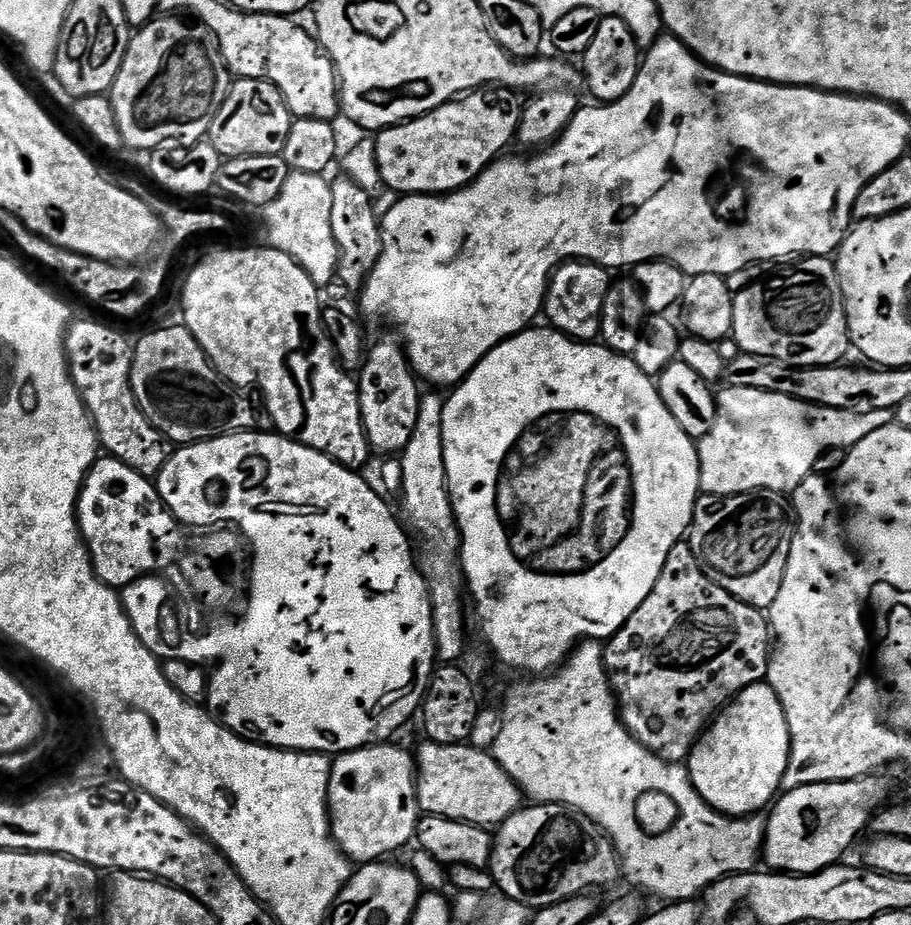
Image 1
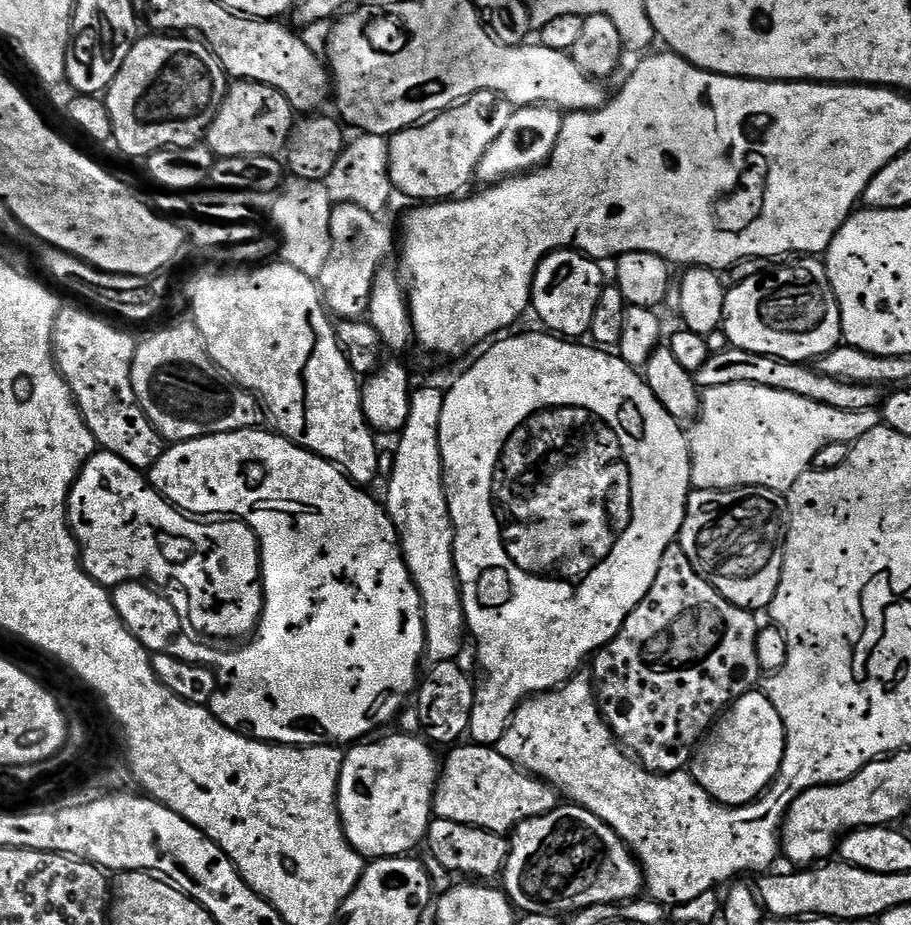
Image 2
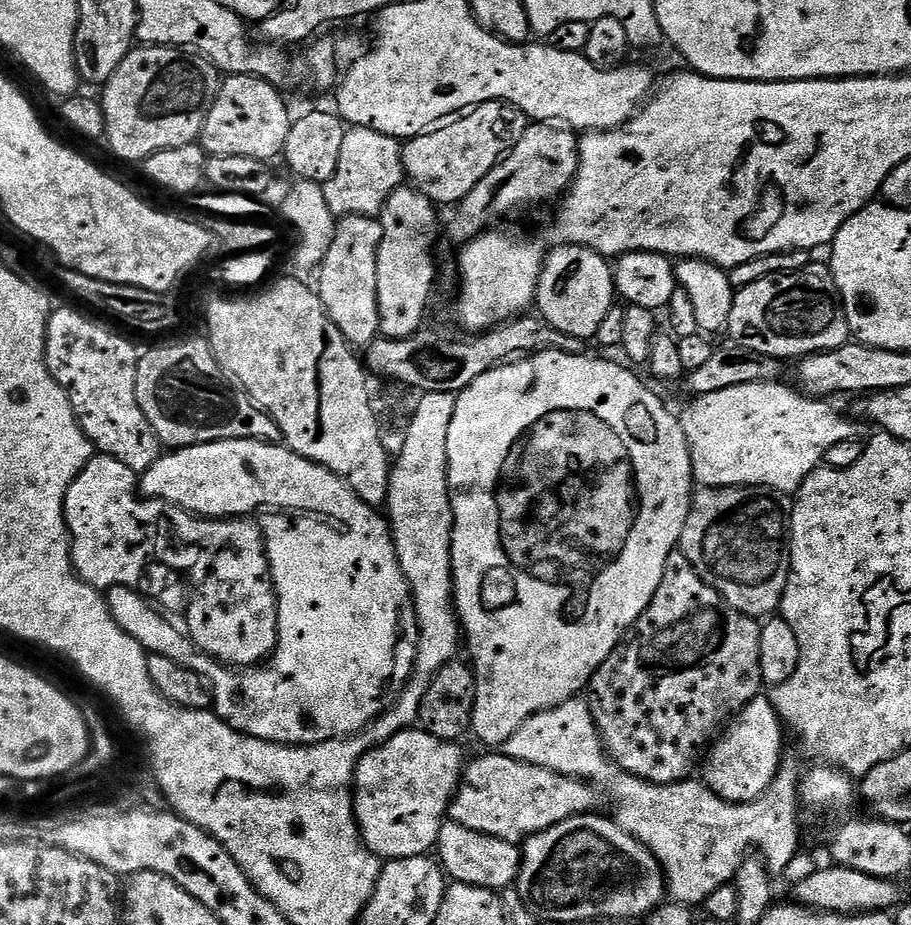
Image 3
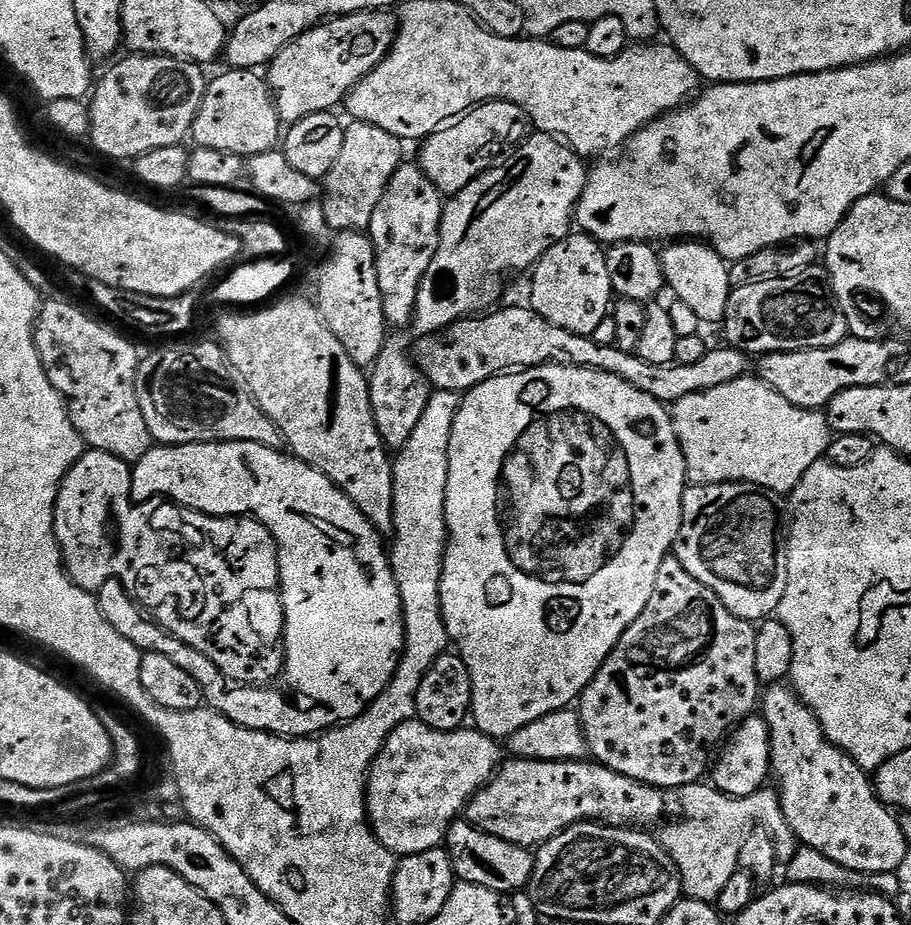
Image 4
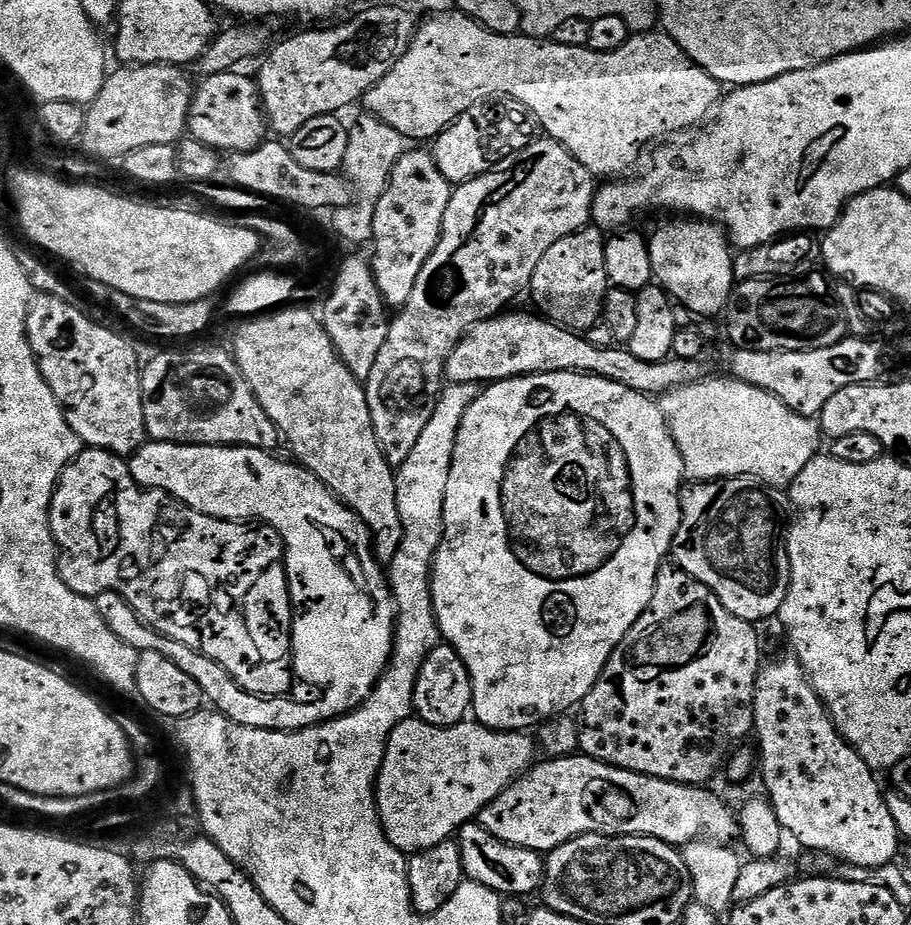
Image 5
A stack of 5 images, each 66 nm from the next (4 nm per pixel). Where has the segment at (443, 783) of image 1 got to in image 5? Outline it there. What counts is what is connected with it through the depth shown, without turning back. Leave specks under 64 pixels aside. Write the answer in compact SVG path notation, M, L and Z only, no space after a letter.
M583 754L558 756L537 762L523 776L512 781L512 785L490 806L482 809L478 823L494 838L510 846L522 846L541 854L553 852L558 846L578 838L582 834L602 834L603 836L649 836L673 846L690 844L694 840L707 838L717 844L731 845L738 836L738 816L728 809L728 804L720 796L715 796L704 786L675 784L662 778L643 776L630 770L615 768Z

